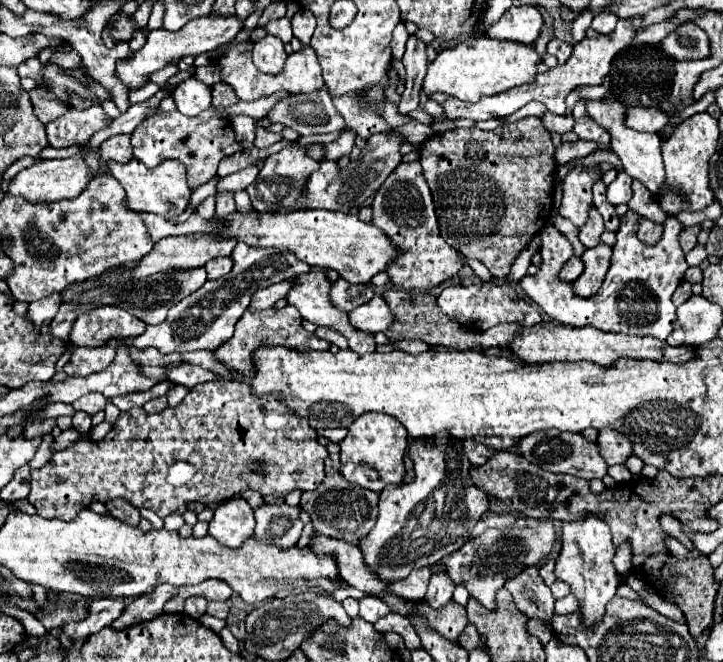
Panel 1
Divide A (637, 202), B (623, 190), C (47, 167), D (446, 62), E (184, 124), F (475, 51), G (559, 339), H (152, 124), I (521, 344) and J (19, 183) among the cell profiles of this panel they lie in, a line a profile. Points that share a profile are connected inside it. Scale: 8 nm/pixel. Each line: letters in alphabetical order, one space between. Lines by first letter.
A
B
C J
D F
E H
G I

